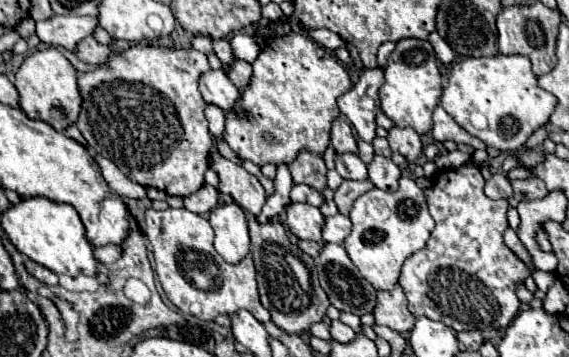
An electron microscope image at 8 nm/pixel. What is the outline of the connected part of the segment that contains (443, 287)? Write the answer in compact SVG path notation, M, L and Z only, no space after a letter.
M465 164L461 168L443 170L435 182L425 188L425 198L429 204L429 214L435 220L435 230L427 240L425 248L417 250L403 262L399 284L409 300L409 310L413 316L427 316L439 320L453 328L461 330L501 330L515 318L519 312L519 298L515 294L515 282L523 282L529 276L525 264L503 244L503 232L507 228L507 208L505 198L491 200L483 192L485 180L477 166Z

